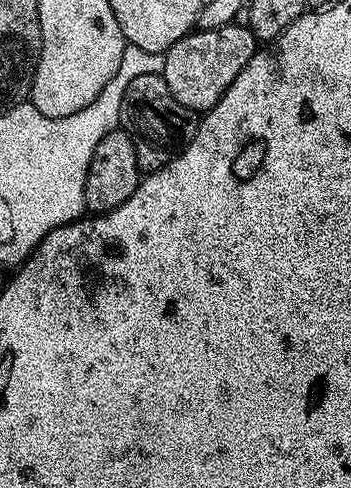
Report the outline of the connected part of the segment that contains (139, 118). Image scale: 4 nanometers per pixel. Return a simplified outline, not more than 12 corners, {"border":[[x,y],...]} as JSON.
{"border":[[161,75],[124,89],[120,127],[138,170],[158,171],[198,132],[199,116]]}

